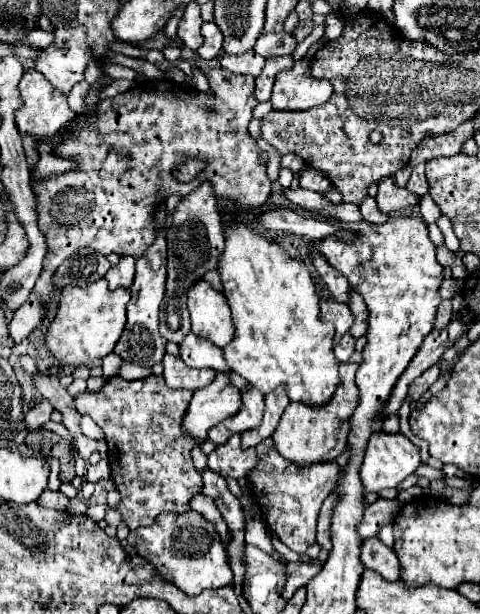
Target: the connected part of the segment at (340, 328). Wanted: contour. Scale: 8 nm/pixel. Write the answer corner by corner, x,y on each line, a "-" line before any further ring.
324,301
322,303
322,313
324,313
324,317
332,319
332,323
336,325
334,343
338,343
348,333
348,329
352,327
354,315
350,313
346,303
338,303
338,301

